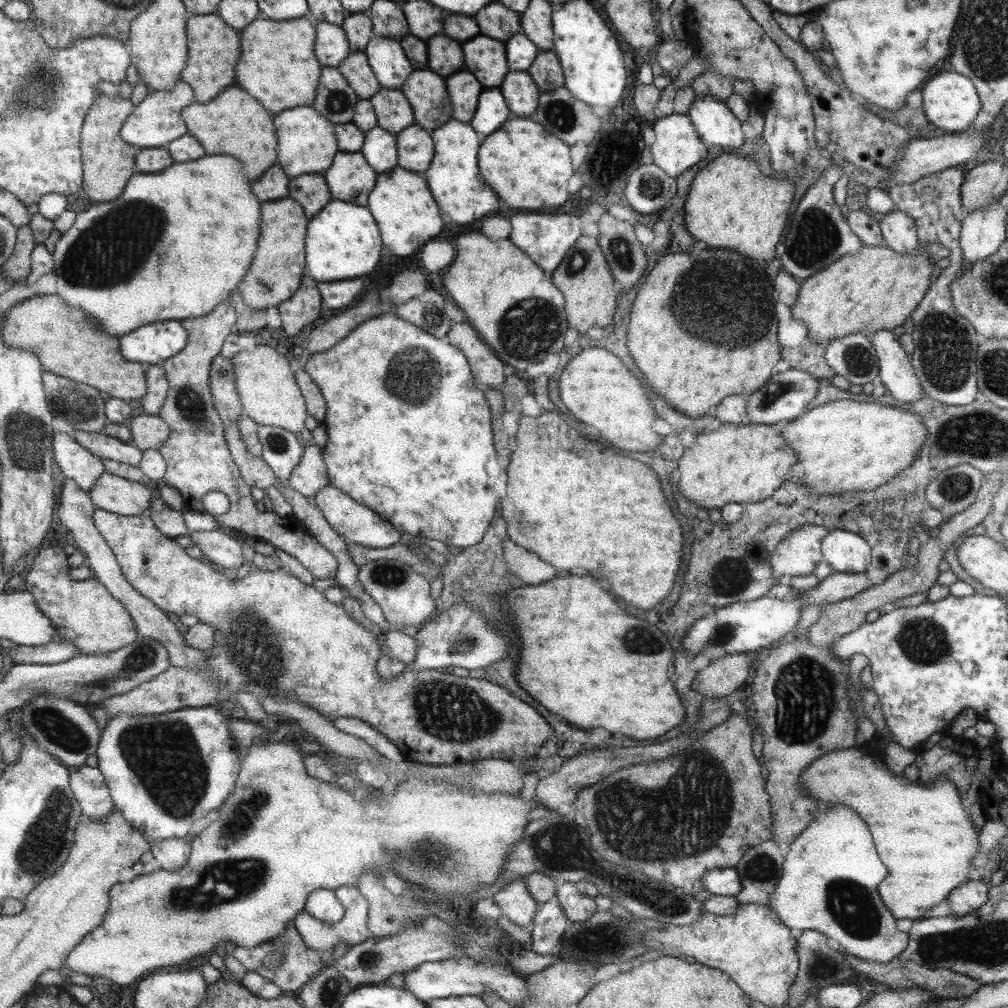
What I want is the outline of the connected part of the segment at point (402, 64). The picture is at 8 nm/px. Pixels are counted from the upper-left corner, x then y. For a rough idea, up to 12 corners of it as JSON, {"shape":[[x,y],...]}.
{"shape":[[371,36],[364,52],[380,88],[412,72],[396,40]]}

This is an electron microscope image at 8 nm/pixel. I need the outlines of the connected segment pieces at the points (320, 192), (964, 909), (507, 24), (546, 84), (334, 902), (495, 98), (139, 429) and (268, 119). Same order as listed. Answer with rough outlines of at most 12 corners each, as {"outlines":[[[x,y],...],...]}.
{"outlines":[[[324,175],[290,179],[288,197],[309,219],[332,200]],[[979,878],[952,888],[950,913],[963,916],[986,901],[989,881]],[[489,4],[473,16],[480,35],[505,42],[520,33],[520,13]],[[539,50],[526,71],[542,93],[564,86],[554,50]],[[333,890],[309,893],[303,912],[325,924],[344,908]],[[498,87],[486,88],[468,122],[491,134],[509,118]],[[158,415],[131,420],[133,445],[158,450],[171,430]],[[239,88],[180,115],[204,154],[255,182],[275,163],[273,117]]]}

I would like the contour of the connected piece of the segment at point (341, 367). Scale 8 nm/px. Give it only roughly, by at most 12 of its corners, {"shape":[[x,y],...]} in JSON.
{"shape":[[396,313],[309,354],[329,485],[476,545],[505,474],[467,356]]}

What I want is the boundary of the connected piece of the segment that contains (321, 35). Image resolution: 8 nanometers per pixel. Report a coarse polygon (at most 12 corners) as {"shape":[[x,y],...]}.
{"shape":[[316,25],[316,58],[335,68],[351,53],[342,26]]}

